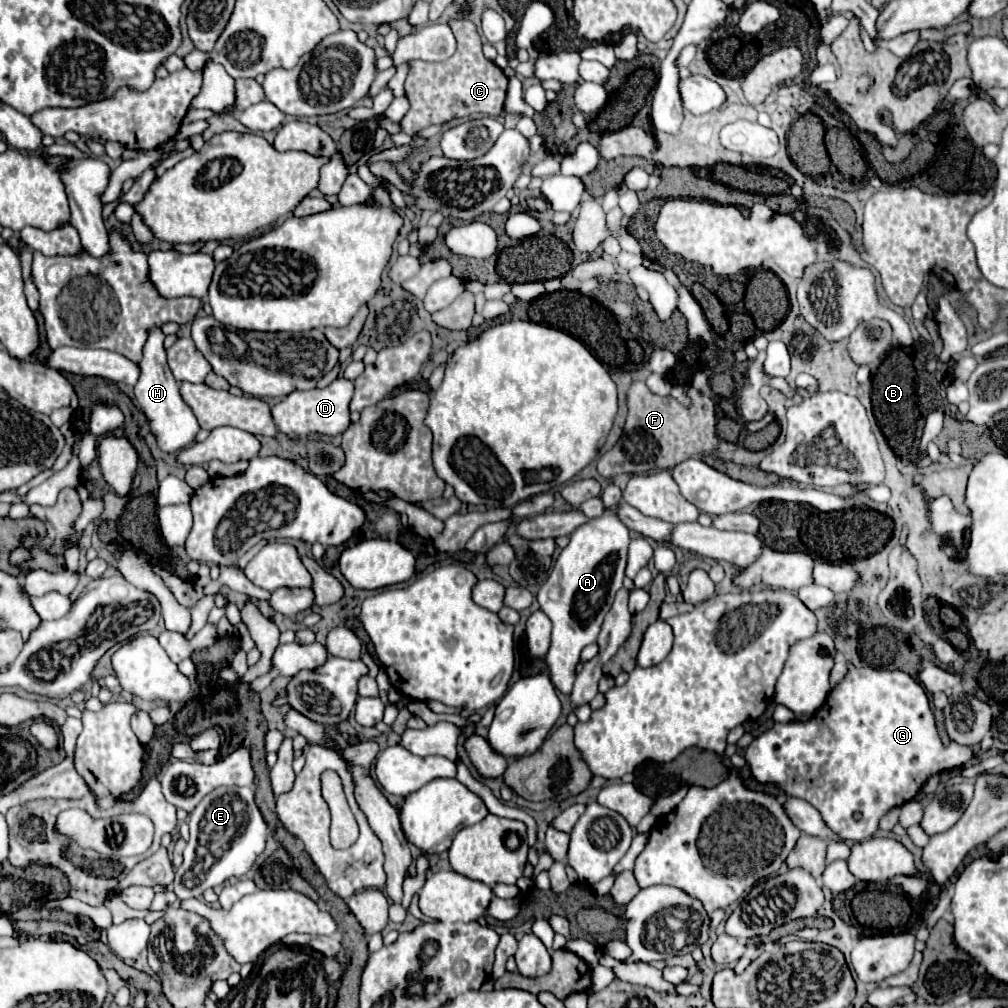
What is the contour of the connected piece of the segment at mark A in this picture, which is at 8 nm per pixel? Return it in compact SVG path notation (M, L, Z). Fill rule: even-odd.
M608 484L602 490L604 514L578 526L570 536L570 544L560 552L548 580L538 592L538 602L542 612L552 620L552 642L544 658L550 680L562 694L572 692L576 678L576 666L580 662L580 652L584 646L596 642L602 620L610 610L616 592L622 588L630 530L618 518L618 508L622 504L622 490L616 484ZM552 594L558 594L554 600Z

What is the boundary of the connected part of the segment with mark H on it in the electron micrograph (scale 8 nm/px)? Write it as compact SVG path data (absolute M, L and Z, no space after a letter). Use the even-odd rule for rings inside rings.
M154 328L148 336L148 344L144 346L144 360L138 364L140 366L140 378L134 386L134 396L138 408L146 414L150 422L150 430L154 438L158 440L158 446L166 452L178 452L194 442L194 436L198 432L198 422L192 414L192 410L186 406L178 392L178 382L174 380L168 364L166 364L166 350L162 346L164 334L162 330Z

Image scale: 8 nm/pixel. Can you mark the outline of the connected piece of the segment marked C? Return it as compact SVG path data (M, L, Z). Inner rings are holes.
M454 18L448 22L452 28L458 50L444 62L408 62L408 78L406 78L406 98L410 100L410 112L404 116L402 130L406 134L414 134L420 128L432 124L446 124L448 116L470 116L470 114L486 114L486 116L500 116L508 78L506 74L490 62L482 54L482 42L476 32L476 26L466 18Z

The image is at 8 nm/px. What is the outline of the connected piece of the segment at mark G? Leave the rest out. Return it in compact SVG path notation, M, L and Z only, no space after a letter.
M848 666L848 676L828 694L826 704L808 722L774 724L774 728L760 734L746 748L744 756L758 782L772 782L788 796L804 798L820 810L824 822L842 840L862 842L878 830L878 820L884 812L910 802L920 792L928 776L962 766L972 758L972 748L958 746L954 742L950 746L942 746L928 696L906 672Z

